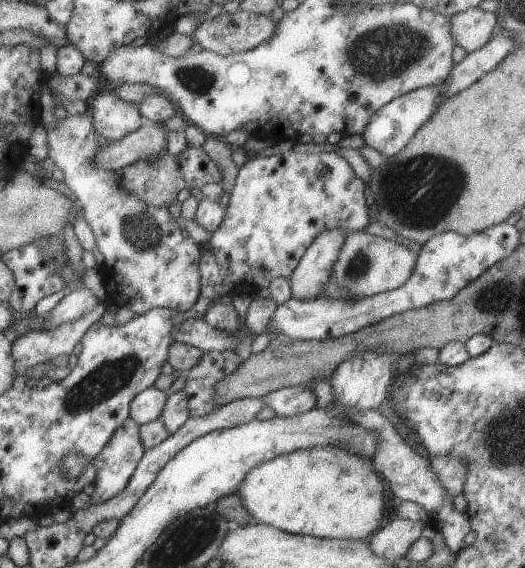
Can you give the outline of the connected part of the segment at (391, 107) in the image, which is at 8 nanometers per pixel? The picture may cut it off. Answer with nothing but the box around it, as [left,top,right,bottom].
[359,83,445,157]

